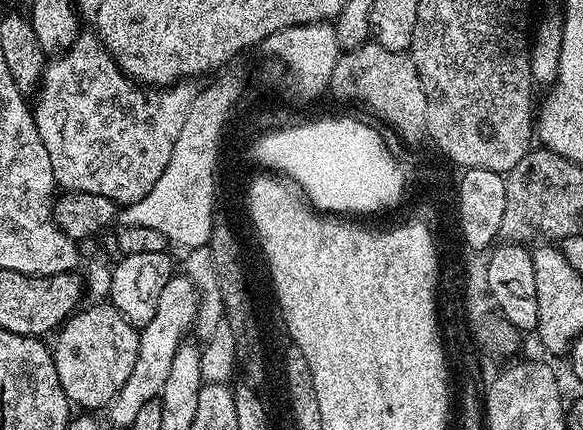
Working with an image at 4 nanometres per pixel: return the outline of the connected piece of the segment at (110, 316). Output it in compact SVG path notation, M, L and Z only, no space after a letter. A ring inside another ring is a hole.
M91 303L88 309L82 308L71 315L54 336L53 356L57 367L57 379L61 379L61 387L65 391L68 401L72 406L81 408L83 411L106 410L111 400L125 387L125 381L133 371L137 363L137 351L139 350L140 330L128 323L110 303Z

